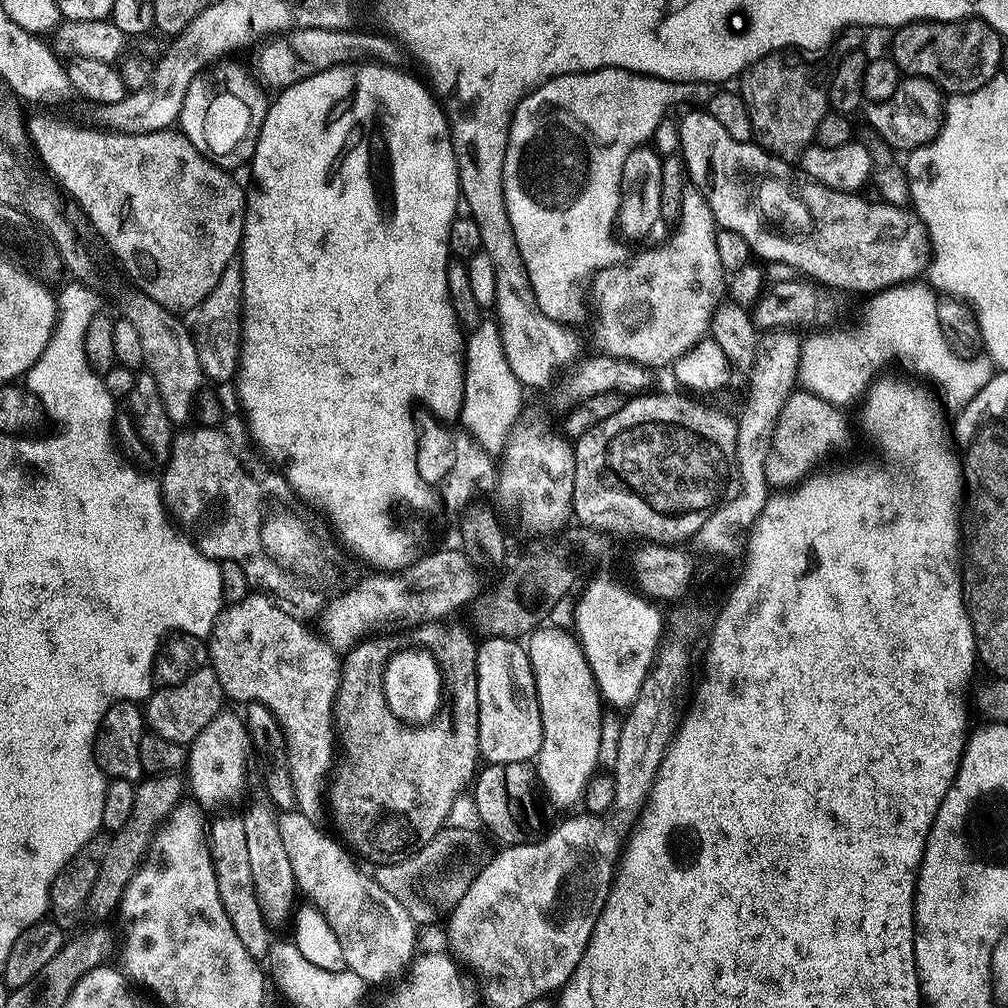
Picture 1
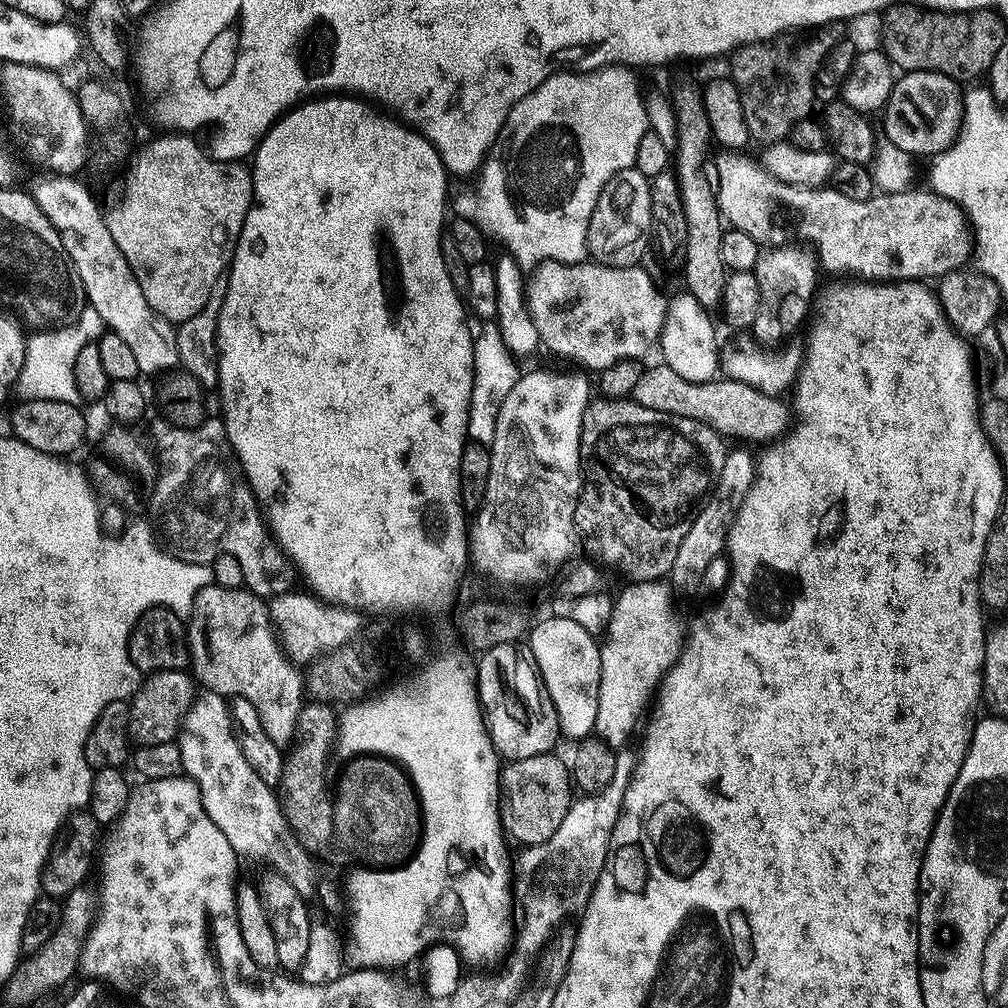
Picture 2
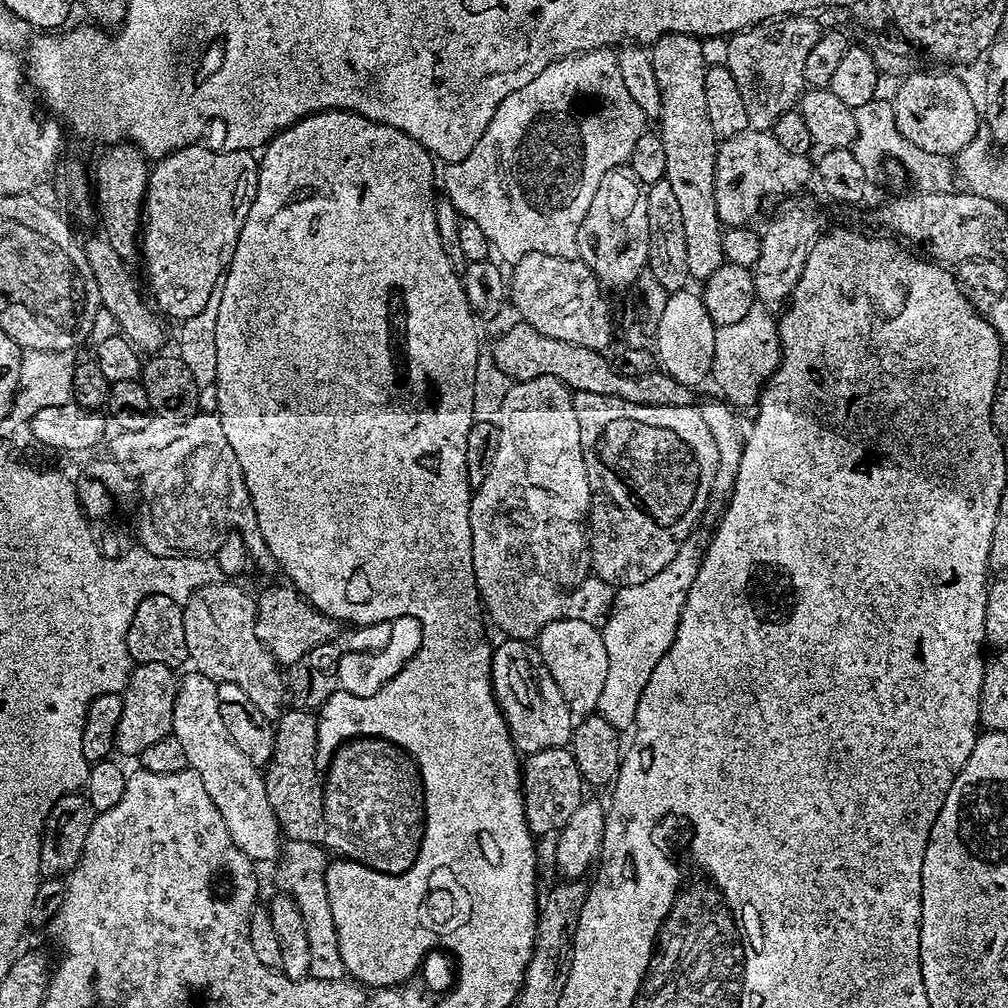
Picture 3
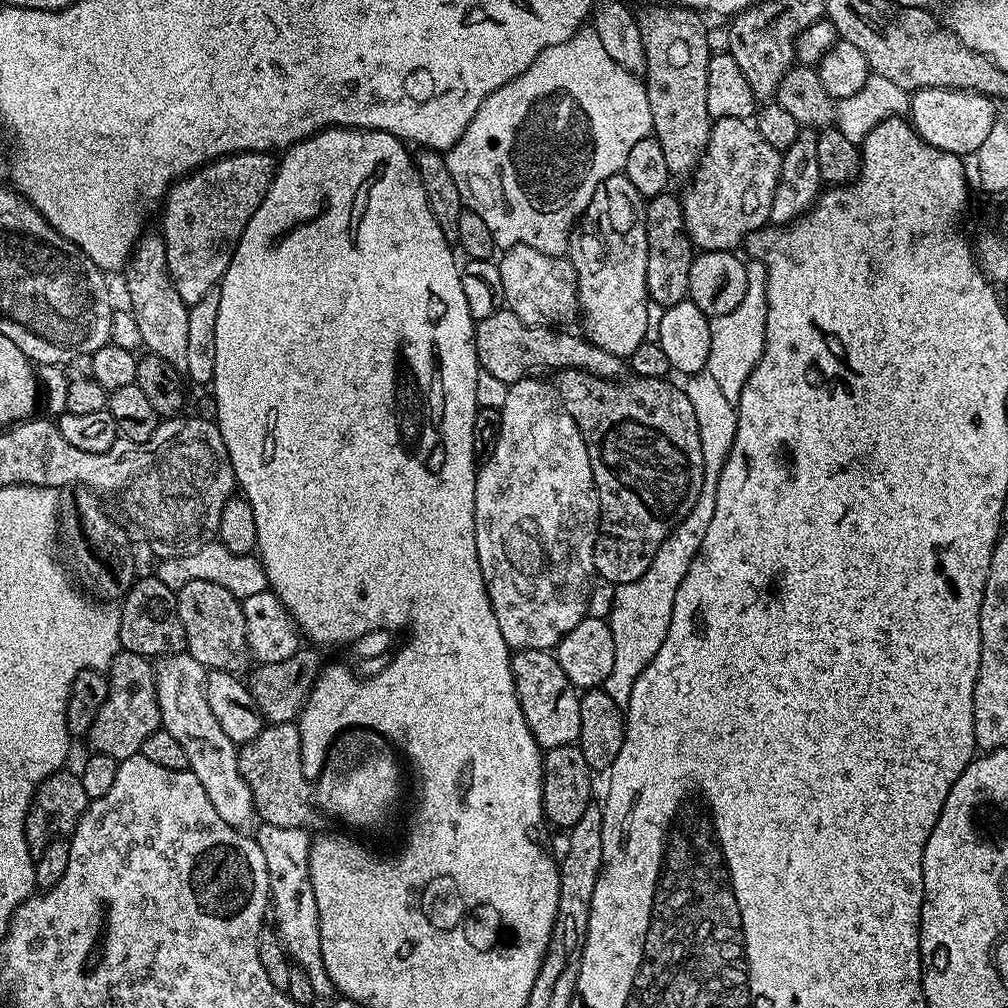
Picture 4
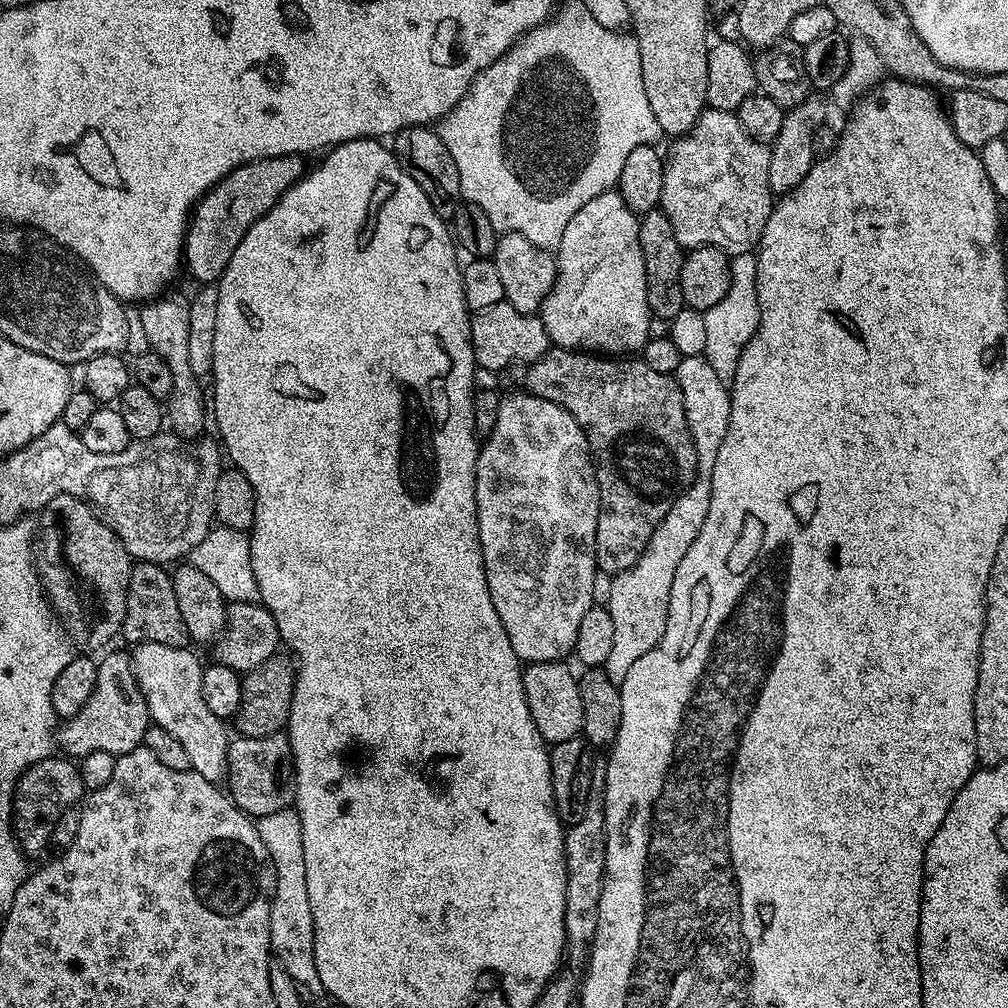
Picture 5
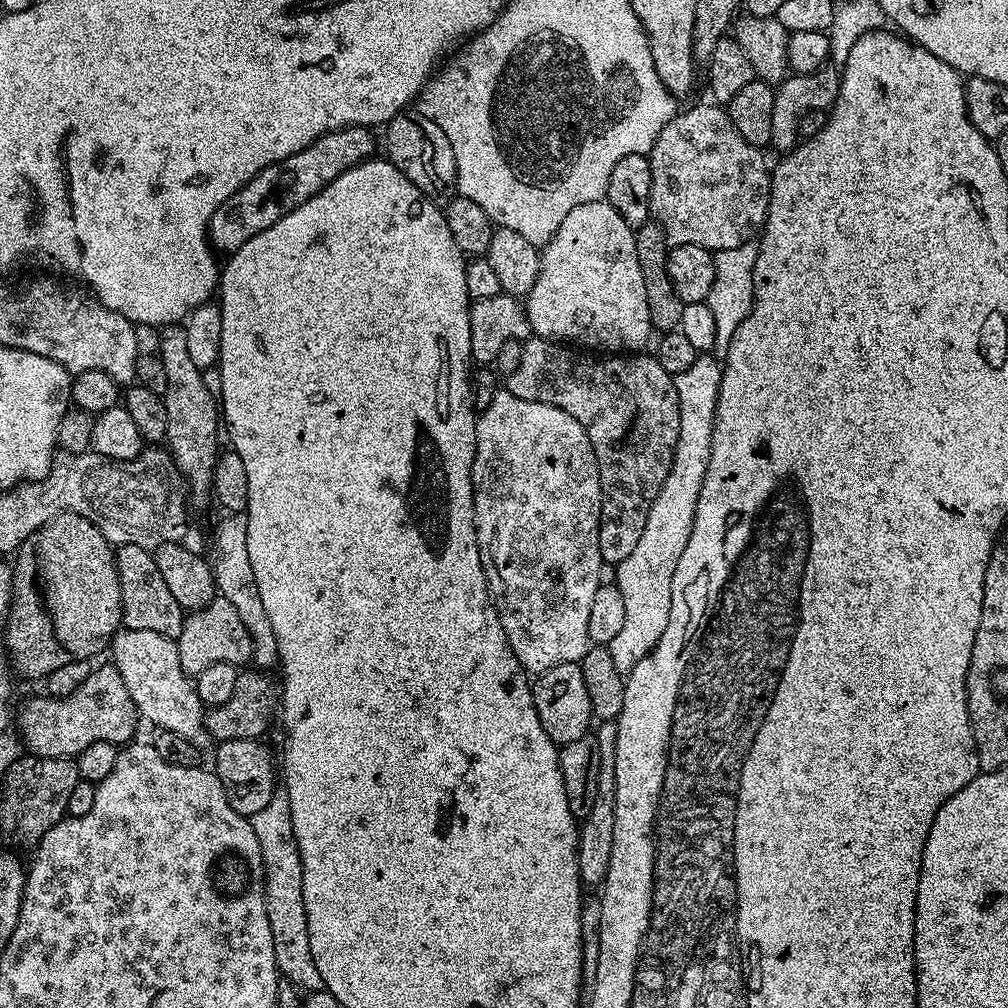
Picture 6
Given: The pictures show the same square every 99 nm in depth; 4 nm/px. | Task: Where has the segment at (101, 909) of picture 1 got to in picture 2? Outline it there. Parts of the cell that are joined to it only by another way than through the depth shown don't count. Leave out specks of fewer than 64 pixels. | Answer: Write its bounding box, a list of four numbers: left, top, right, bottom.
[4,882,99,1004]

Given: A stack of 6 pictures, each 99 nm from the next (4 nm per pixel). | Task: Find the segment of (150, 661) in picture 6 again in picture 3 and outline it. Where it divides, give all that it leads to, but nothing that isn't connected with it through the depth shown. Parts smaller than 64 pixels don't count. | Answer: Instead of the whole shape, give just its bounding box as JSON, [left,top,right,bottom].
[172,670,282,861]

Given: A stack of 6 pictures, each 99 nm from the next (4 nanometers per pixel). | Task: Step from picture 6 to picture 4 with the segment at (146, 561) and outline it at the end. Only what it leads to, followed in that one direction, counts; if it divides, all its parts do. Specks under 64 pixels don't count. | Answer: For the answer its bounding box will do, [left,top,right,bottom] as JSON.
[119,575,186,658]

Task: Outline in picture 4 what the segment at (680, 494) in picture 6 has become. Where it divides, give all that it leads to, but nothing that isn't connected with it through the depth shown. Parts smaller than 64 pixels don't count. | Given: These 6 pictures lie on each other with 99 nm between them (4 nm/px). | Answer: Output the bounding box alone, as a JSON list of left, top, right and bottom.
[602,370,738,706]

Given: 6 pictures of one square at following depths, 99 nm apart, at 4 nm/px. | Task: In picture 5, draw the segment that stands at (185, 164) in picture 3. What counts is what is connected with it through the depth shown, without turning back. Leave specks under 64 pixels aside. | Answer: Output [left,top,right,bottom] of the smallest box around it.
[183,155,306,286]

